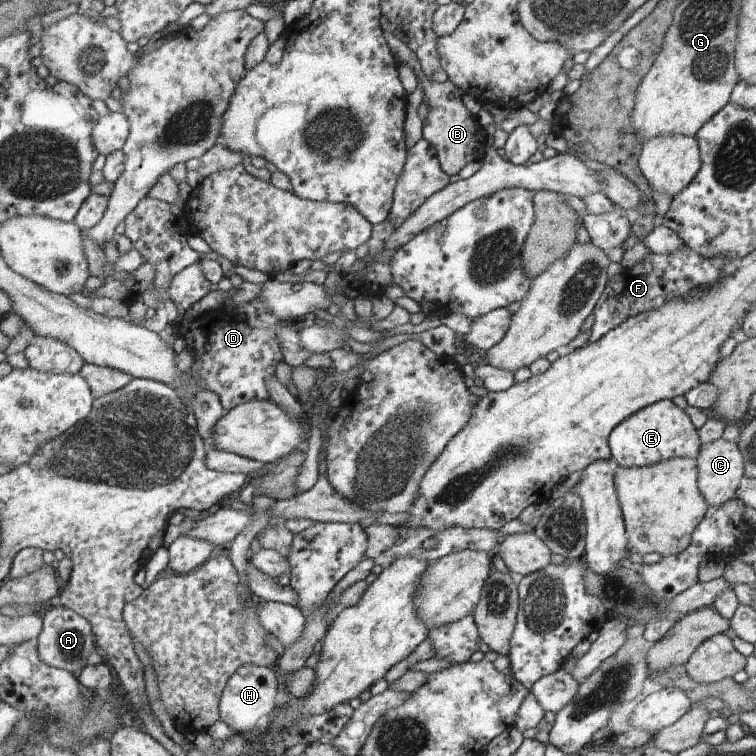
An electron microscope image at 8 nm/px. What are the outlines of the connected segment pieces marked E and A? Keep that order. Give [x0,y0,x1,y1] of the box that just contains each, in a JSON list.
[[609,399,703,468],[37,603,99,676]]

